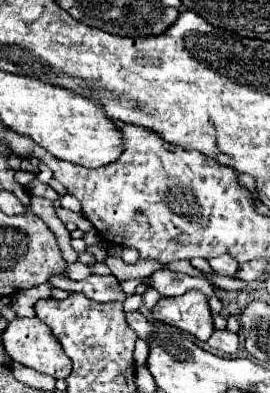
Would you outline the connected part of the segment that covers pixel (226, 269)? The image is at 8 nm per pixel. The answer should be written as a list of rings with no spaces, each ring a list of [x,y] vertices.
[[[219,255],[219,257],[213,257],[213,259],[207,259],[207,263],[219,275],[233,277],[237,273],[237,261],[233,257],[229,257],[229,255]]]

